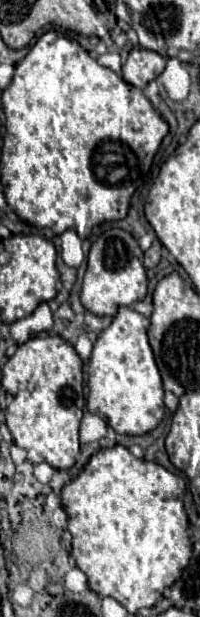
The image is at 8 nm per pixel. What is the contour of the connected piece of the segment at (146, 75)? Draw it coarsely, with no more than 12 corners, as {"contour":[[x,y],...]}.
{"contour":[[132,49],[122,65],[126,83],[144,89],[166,67],[166,57]]}

